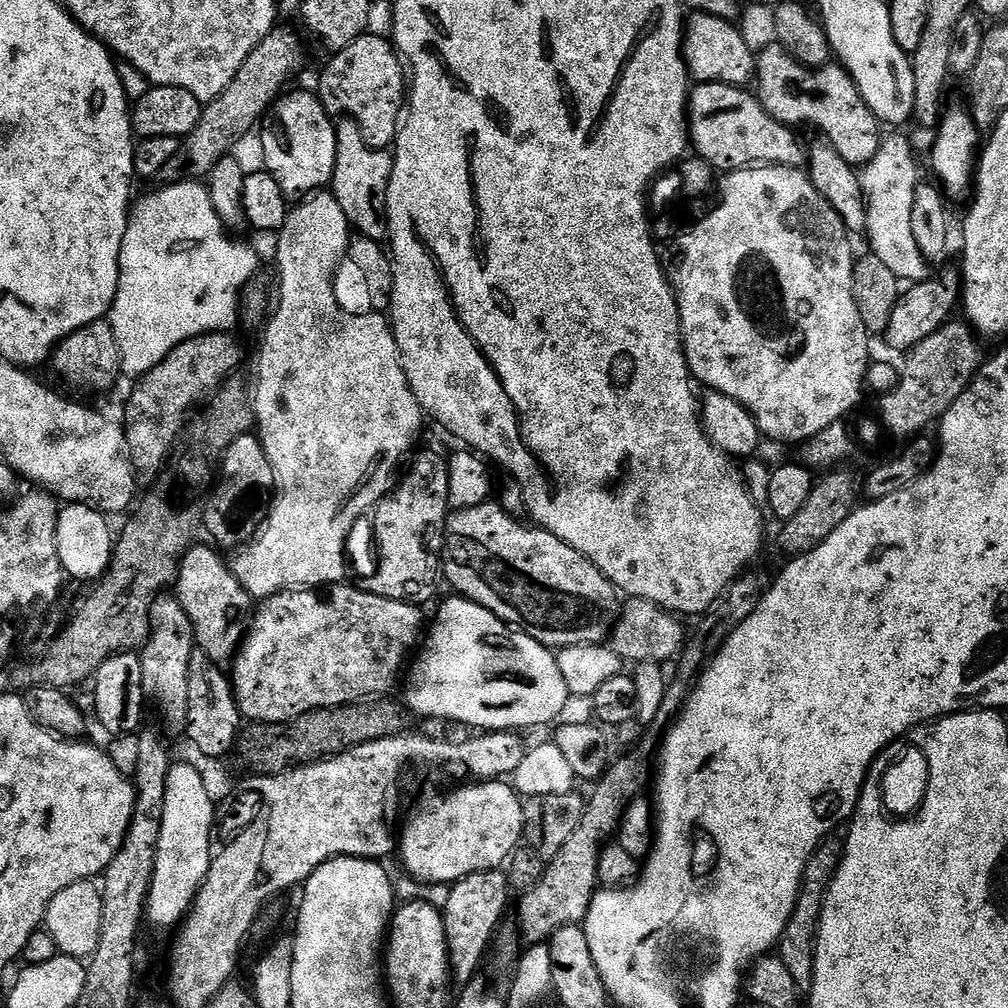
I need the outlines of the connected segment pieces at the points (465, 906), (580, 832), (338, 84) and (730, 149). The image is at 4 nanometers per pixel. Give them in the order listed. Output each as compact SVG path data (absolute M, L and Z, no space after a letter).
M486 870L470 874L447 889L448 897L442 903L444 929L448 939L448 961L452 963L452 978L457 985L468 984L481 971L484 955L489 955L501 927L500 919L508 908L510 885L504 870Z
M632 752L621 760L613 759L604 775L595 781L592 800L590 796L572 840L558 850L554 859L547 861L538 886L529 888L519 897L520 909L516 912L514 924L525 945L543 944L564 926L583 925L590 902L598 891L596 867L600 850L619 833L624 811L633 800L645 795L647 784L649 787L648 760L640 752Z
M372 35L360 36L350 46L331 57L332 61L325 66L324 73L320 76L318 95L324 109L333 117L355 120L362 130L362 138L366 138L366 146L384 150L395 141L396 133L400 131L402 113L406 108L406 68L391 39L383 40L380 36Z
M697 83L688 97L688 126L695 155L710 162L720 174L753 166L800 168L806 160L806 144L796 137L799 135L787 124L770 118L759 99L744 88Z

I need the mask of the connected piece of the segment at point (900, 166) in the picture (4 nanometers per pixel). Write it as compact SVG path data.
M885 135L878 146L878 154L860 172L860 185L868 207L866 239L872 243L871 255L882 258L901 282L919 282L929 279L929 261L925 260L916 241L916 179L920 168L916 165L916 152L904 136Z

